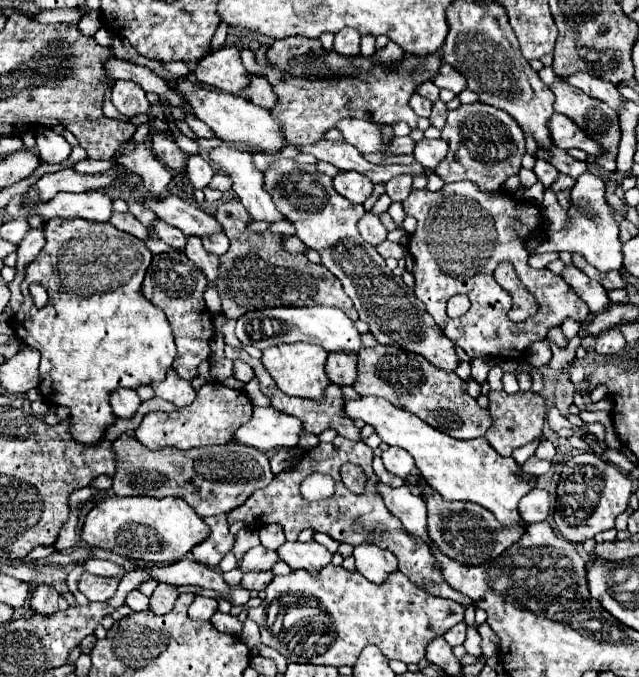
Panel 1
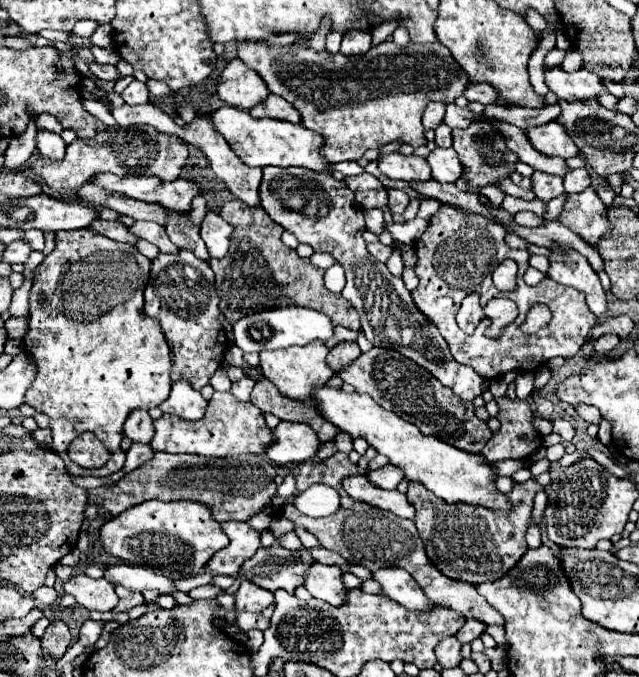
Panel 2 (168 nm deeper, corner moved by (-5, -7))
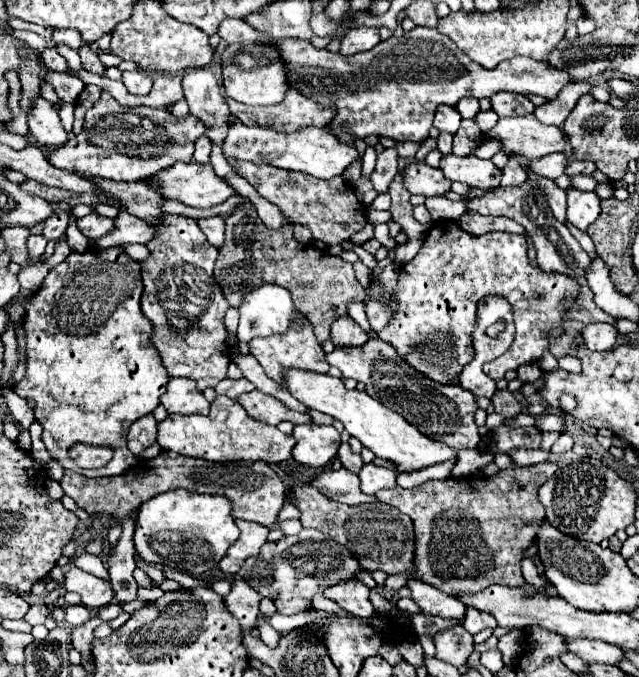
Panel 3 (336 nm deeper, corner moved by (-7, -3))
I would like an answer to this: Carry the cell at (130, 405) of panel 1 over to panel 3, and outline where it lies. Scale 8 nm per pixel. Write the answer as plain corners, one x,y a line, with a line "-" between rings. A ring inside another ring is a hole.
145,415
139,421
135,421
129,429
127,443
131,453
137,457
141,451
151,447
157,441
157,421
153,415

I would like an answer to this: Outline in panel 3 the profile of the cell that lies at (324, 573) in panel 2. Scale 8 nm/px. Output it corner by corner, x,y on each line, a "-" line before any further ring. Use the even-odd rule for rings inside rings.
345,581
339,585
333,585
323,591
323,595
331,601
335,601
339,607
349,611
351,615
357,615
361,619
369,619
375,615
375,609
369,601
369,589
361,581

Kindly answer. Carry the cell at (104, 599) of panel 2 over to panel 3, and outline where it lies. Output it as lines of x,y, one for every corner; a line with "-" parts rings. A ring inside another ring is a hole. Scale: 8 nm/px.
77,567
67,569
65,573
65,589
81,595
81,603
89,609
101,609
113,601
113,589
103,579
85,573

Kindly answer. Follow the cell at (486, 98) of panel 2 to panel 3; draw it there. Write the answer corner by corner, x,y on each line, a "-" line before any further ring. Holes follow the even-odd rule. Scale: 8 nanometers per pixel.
497,93
491,97
491,105
499,117
523,117
535,111
535,105
521,93

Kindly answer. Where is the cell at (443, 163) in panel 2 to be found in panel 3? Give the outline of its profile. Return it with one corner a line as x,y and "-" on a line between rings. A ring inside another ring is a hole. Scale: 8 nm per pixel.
447,155
441,159
441,171
449,181
461,181
477,189
495,189
501,181
501,171
493,165
493,161
477,157

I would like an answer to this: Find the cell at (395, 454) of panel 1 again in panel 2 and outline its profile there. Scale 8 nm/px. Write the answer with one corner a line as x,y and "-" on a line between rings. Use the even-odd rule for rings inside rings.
385,465
381,469
371,471
367,477
373,485
377,485
381,489
395,489
399,485
399,481
403,479
403,473
395,465

